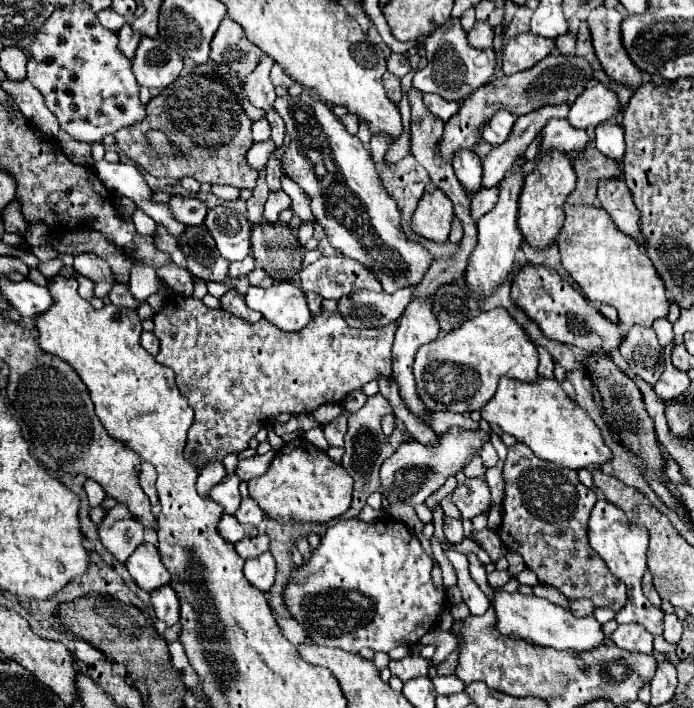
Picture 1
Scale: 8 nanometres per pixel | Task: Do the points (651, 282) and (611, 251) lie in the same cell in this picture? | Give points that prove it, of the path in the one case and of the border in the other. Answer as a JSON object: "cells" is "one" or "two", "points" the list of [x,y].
{"cells":"one","points":[[632,268]]}

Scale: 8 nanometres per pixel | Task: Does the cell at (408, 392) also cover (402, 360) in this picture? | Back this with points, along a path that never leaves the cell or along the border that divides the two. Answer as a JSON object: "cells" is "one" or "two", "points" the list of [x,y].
{"cells":"one","points":[[405,376]]}

